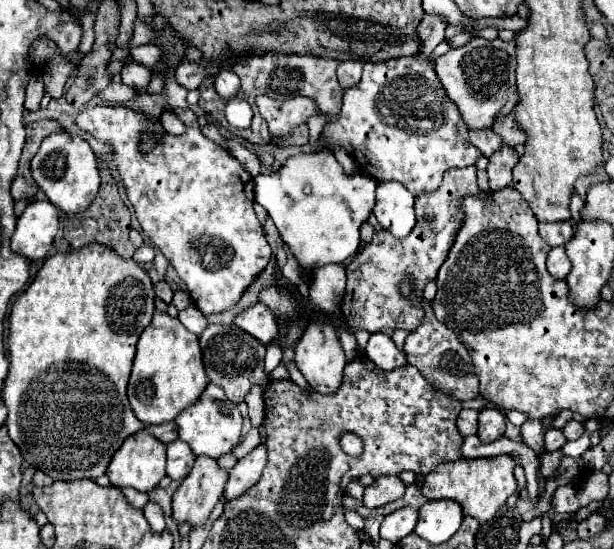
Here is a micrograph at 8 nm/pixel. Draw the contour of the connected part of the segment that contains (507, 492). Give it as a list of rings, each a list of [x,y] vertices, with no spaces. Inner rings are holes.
[[[498,455],[488,459],[458,459],[454,463],[442,463],[434,471],[430,471],[424,479],[422,495],[426,499],[450,499],[462,505],[464,515],[478,519],[480,523],[488,523],[506,503],[510,495],[518,491],[514,479],[514,459],[510,455]]]

